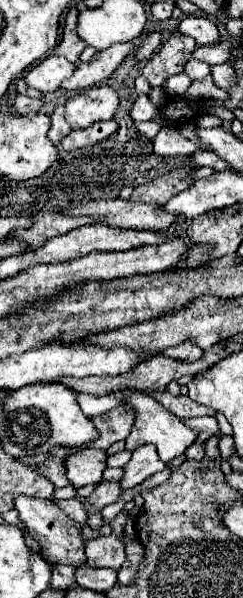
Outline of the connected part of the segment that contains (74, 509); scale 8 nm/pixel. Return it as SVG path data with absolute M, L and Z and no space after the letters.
M72 497L72 499L64 499L64 501L56 501L60 509L64 509L64 513L74 519L76 523L80 523L84 527L88 515L86 515L86 509L84 509L84 503L78 499L78 497Z

